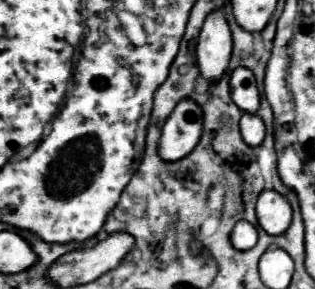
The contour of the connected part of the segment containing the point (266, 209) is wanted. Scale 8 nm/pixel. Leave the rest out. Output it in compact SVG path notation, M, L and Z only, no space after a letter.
M264 190L256 204L256 216L258 216L258 224L268 234L280 236L290 226L292 208L282 194L278 194L274 190Z

